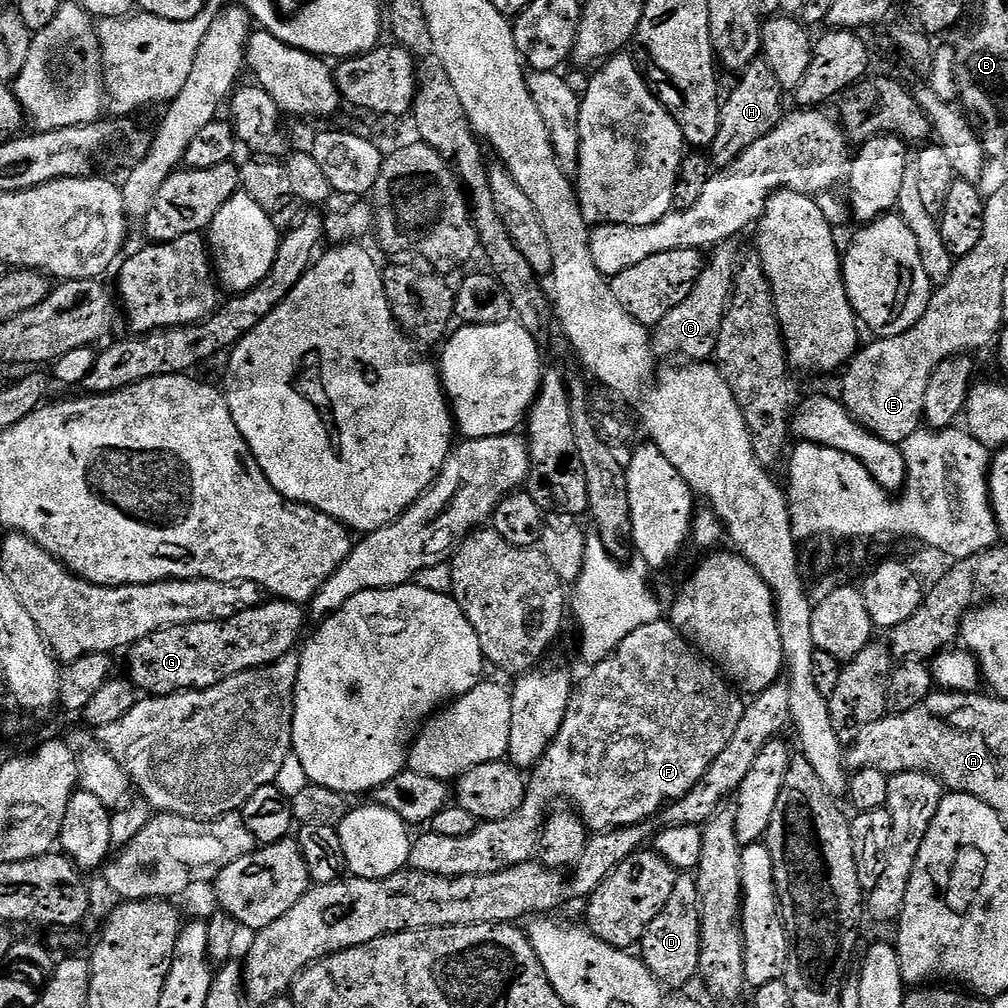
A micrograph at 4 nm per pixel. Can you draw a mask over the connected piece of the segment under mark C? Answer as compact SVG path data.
M725 242L711 249L690 294L656 325L654 344L659 351L661 348L664 352L677 352L678 355L685 356L683 359L688 362L704 362L715 353L716 339L732 297L733 280L738 267L734 245L735 243Z

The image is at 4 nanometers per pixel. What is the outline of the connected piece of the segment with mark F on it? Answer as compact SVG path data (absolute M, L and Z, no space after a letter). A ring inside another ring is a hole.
M668 622L639 626L638 630L634 630L617 646L611 656L606 657L604 661L591 665L587 671L589 671L588 677L580 685L577 683L571 693L571 700L568 703L567 710L565 710L565 718L557 732L557 736L549 743L548 749L542 754L527 777L522 806L518 806L518 810L514 814L510 814L501 820L485 820L477 823L476 829L472 833L466 834L465 837L443 837L431 830L425 831L425 836L418 838L416 836L411 841L409 850L408 863L411 871L423 872L425 876L485 876L486 874L501 872L507 868L513 868L519 864L529 863L533 859L536 841L540 837L545 819L553 807L551 804L556 799L569 800L573 804L571 807L575 809L588 832L592 834L610 832L614 828L629 828L635 824L651 821L653 819L651 816L656 811L657 815L661 809L671 804L672 801L681 800L700 781L702 774L706 774L706 770L714 762L714 758L718 758L718 754L722 754L722 750L726 750L730 738L734 738L734 730L738 730L739 719L742 718L745 710L745 701L739 700L741 697L733 691L729 681Z

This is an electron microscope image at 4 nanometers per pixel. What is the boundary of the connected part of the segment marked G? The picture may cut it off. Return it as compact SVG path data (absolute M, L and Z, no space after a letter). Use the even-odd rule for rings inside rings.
M272 598L269 601L269 604L260 604L257 608L248 608L245 612L238 613L233 620L217 618L203 620L197 624L179 624L173 628L163 628L142 638L127 649L127 679L141 693L148 696L169 696L177 690L209 688L234 674L264 668L267 664L276 664L297 647L296 639L299 638L300 631L304 628L305 609L299 604L293 604L291 600Z

